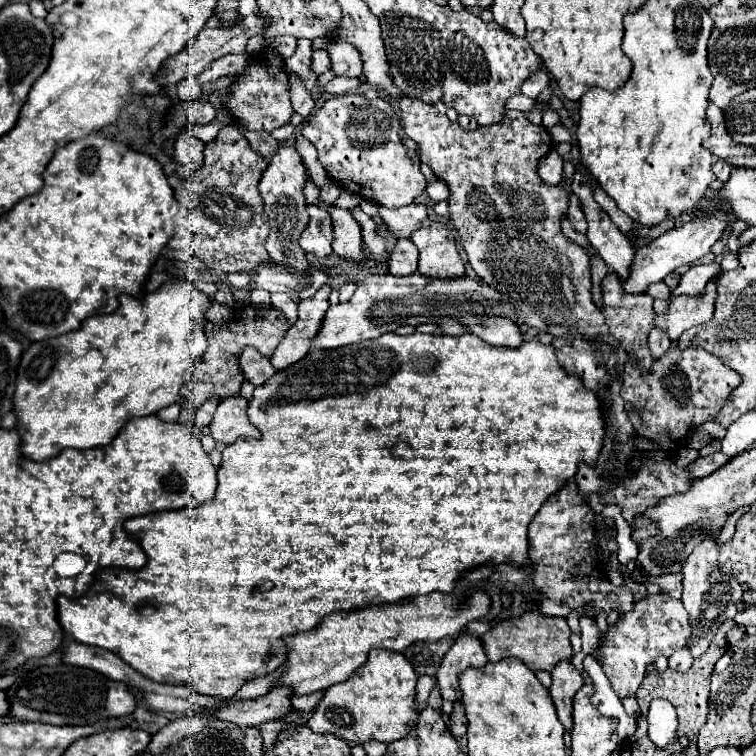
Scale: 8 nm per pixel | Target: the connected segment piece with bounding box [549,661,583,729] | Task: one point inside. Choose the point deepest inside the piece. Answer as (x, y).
(567, 680)

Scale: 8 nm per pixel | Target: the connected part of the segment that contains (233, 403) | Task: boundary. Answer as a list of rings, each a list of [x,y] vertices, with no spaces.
[[[243,395],[225,397],[219,401],[219,407],[211,421],[211,437],[215,441],[233,443],[239,437],[257,437],[259,431],[251,425],[247,417],[247,399]]]

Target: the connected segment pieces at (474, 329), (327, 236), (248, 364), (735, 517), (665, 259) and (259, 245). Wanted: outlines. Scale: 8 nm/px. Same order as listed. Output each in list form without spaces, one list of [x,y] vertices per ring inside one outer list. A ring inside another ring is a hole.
[[[459,317],[467,331],[481,337],[483,341],[495,345],[495,347],[521,347],[523,345],[523,335],[519,331],[519,327],[505,319],[505,317]]]
[[[307,205],[307,213],[309,213],[309,223],[299,237],[299,245],[305,249],[305,253],[311,253],[319,259],[329,257],[333,253],[331,251],[331,239],[333,239],[331,217],[327,209],[319,205]]]
[[[245,347],[241,357],[239,357],[239,367],[245,375],[247,381],[251,381],[255,387],[263,385],[273,373],[273,365],[271,365],[271,359],[261,355],[255,347]]]
[[[741,507],[741,509],[737,509],[737,511],[733,513],[733,515],[729,517],[729,519],[727,519],[725,526],[721,529],[720,534],[718,536],[718,541],[720,541],[720,543],[730,541],[730,539],[733,537],[735,533],[735,527],[737,521],[739,520],[739,517],[745,514],[748,510],[749,507]]]
[[[715,211],[713,215],[703,213],[701,217],[695,217],[695,221],[683,223],[681,227],[675,227],[675,229],[663,233],[661,237],[653,239],[649,245],[635,247],[635,255],[633,255],[633,261],[631,261],[629,277],[625,281],[621,279],[623,289],[627,293],[631,293],[631,295],[641,295],[641,293],[645,293],[645,289],[649,285],[663,281],[665,275],[669,275],[671,271],[675,271],[679,265],[689,265],[689,263],[697,261],[699,257],[707,255],[709,249],[711,249],[711,245],[729,227],[725,221],[729,221],[729,217],[723,211]]]
[[[225,125],[219,135],[207,143],[203,167],[183,179],[175,189],[183,211],[177,215],[179,227],[175,227],[169,247],[181,249],[201,259],[209,269],[223,273],[249,271],[255,269],[255,265],[271,261],[265,249],[269,225],[263,197],[259,197],[257,189],[265,169],[267,159],[251,149],[249,141],[235,125]]]

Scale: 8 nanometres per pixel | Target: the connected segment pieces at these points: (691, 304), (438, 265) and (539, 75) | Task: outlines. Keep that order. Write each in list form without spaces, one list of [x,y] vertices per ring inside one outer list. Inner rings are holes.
[[[709,283],[709,289],[699,295],[679,295],[669,301],[665,313],[657,313],[655,327],[665,331],[671,341],[677,341],[685,329],[703,325],[713,317],[715,303],[715,283]]]
[[[431,223],[411,235],[419,249],[419,273],[427,277],[461,277],[465,263],[459,257],[453,231],[445,223]]]
[[[537,71],[537,73],[533,73],[533,75],[523,83],[521,93],[527,95],[527,97],[531,97],[531,99],[537,99],[539,93],[541,93],[543,89],[547,89],[547,87],[551,87],[551,77],[549,77],[545,71]]]

